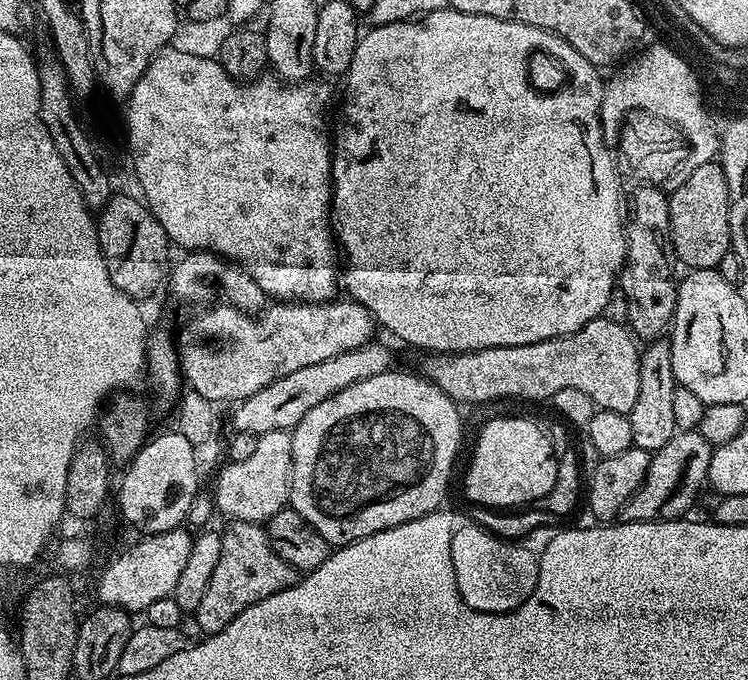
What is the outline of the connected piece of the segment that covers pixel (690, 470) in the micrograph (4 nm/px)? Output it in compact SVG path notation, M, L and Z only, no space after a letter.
M698 430L677 431L662 450L651 453L648 469L640 488L622 506L618 520L633 524L639 520L679 520L696 500L700 487L705 487L714 445L706 442Z

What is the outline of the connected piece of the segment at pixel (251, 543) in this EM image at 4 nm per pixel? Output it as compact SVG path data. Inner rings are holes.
M232 520L228 529L222 532L222 554L218 558L218 566L214 566L214 574L210 578L210 586L206 586L206 594L202 594L202 602L198 602L194 613L196 624L201 633L211 634L220 632L246 606L254 606L262 598L270 598L270 594L278 594L290 586L294 586L298 579L298 569L290 566L270 546L268 533L259 523Z

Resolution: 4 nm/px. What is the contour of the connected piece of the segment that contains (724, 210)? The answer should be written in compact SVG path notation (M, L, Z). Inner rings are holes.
M716 160L708 161L705 165L698 166L694 174L687 179L682 186L674 190L666 201L666 207L670 214L670 239L675 259L685 264L685 269L697 268L719 269L722 258L732 247L732 235L730 234L730 194L724 167Z

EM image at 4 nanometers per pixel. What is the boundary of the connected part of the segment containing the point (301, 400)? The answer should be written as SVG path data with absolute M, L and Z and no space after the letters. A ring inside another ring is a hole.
M373 342L366 346L358 346L358 350L346 350L346 354L334 354L334 358L326 358L326 362L318 362L315 366L305 366L303 370L294 370L294 374L286 374L286 378L278 378L270 382L258 394L239 401L232 412L232 432L254 432L291 430L314 410L314 406L326 402L338 390L346 390L346 386L354 386L354 382L362 382L366 378L374 378L383 372L393 371L392 352L384 344Z

